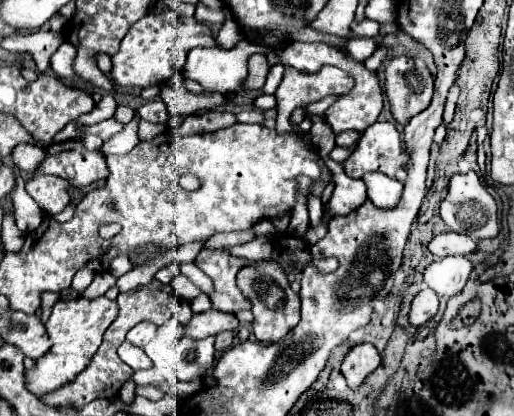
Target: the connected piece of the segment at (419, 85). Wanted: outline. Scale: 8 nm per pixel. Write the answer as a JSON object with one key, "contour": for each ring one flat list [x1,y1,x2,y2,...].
{"contour":[[396,57,388,63,384,71,386,95,392,105,392,115,400,125,406,125,410,117,422,113,434,91,434,79,430,71,420,69,410,57]]}

